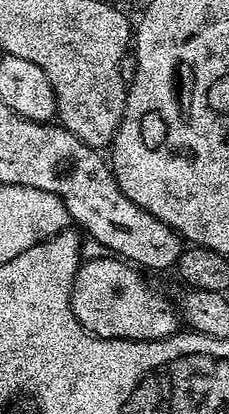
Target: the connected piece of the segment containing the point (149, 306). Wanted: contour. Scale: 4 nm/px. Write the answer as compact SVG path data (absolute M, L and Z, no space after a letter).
M113 255L85 260L72 287L72 310L82 327L105 341L161 341L181 328L182 318L172 305L147 281L137 266Z

